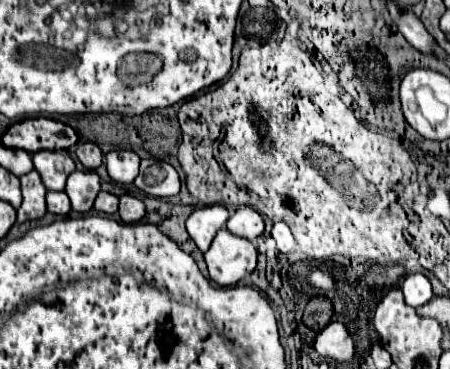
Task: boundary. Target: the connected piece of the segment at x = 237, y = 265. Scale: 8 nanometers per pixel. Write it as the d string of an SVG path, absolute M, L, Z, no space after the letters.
M223 228L223 230L219 230L219 234L213 240L211 248L205 252L205 262L207 262L207 268L209 268L209 278L215 284L231 286L231 284L237 284L239 280L243 280L245 276L249 276L255 270L257 248L249 240L233 236L227 228Z

